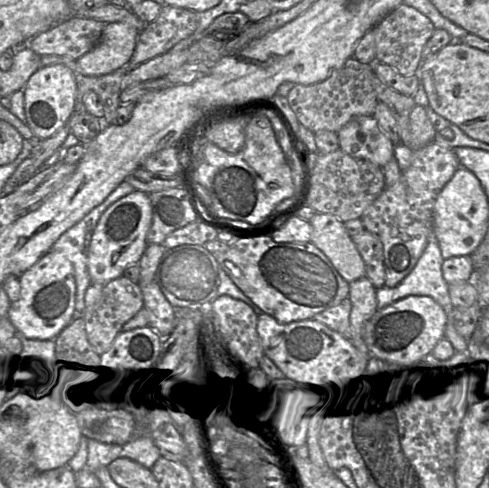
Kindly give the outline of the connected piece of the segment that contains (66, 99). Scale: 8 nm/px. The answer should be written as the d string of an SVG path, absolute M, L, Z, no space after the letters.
M65 65L40 67L30 76L23 92L26 124L41 140L53 136L74 114L77 86L73 72Z

